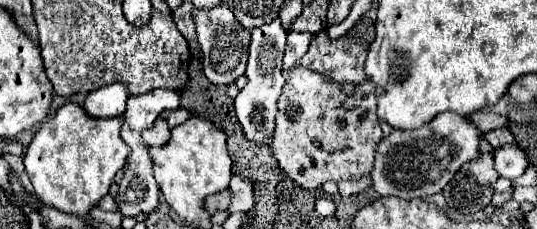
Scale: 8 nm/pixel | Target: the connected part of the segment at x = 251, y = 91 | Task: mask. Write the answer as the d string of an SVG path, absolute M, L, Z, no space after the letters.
M274 19L272 23L266 23L266 25L252 29L250 35L252 35L250 59L248 59L248 67L246 67L248 85L238 93L234 107L236 107L236 117L238 117L246 137L256 141L258 145L262 145L262 143L272 139L276 99L280 97L280 91L284 87L282 55L284 55L284 45L286 45L286 31L282 29L280 19Z

